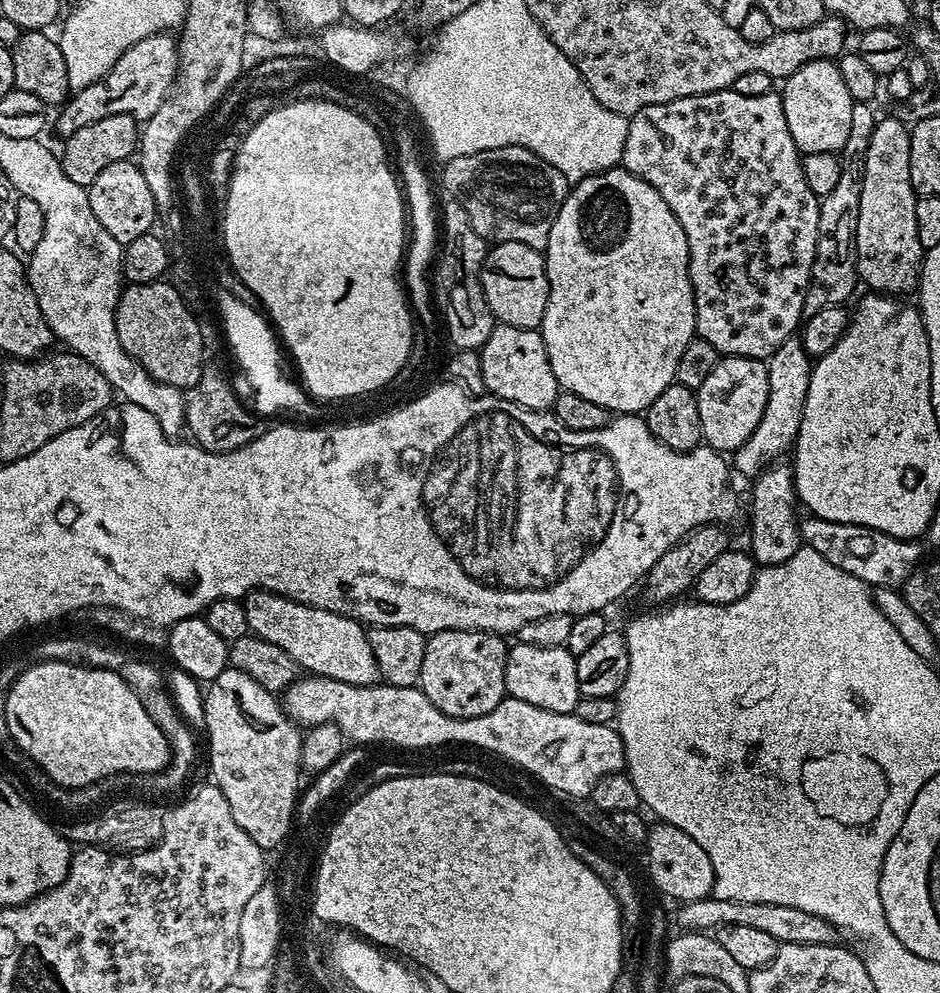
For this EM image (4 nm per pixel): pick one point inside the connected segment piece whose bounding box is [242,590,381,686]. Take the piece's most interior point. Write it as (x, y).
(325, 644)

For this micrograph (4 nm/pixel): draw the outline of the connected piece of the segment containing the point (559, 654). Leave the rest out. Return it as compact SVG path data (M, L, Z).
M513 643L508 650L504 677L506 693L511 699L542 706L542 710L554 710L554 714L575 713L582 699L578 690L576 657L569 654L567 647Z

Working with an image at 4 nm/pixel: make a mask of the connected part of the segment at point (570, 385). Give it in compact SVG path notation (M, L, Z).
M617 166L587 176L585 180L577 180L571 185L568 196L558 210L558 218L554 218L554 226L550 226L548 246L543 253L546 274L548 275L548 301L546 314L538 329L540 337L546 342L546 354L550 358L550 370L554 370L554 378L565 392L573 392L590 402L598 402L598 406L607 408L613 414L643 413L676 379L678 358L682 358L682 350L686 350L686 342L696 335L696 307L694 306L694 290L690 282L690 254L686 230L682 230L682 222L674 218L674 210L666 206L662 194L650 186L650 182L642 182L624 167Z

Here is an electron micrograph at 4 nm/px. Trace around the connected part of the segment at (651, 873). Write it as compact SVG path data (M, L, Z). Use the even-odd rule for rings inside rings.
M656 822L649 827L648 838L642 845L642 851L648 855L648 876L652 884L664 896L676 900L680 904L689 904L695 900L707 900L712 896L714 886L714 866L710 862L706 850L678 830L678 826L670 826Z

